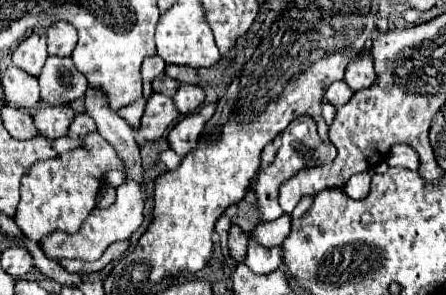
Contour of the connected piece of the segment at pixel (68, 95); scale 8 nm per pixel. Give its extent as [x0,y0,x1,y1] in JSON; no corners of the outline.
[39,56,87,106]

